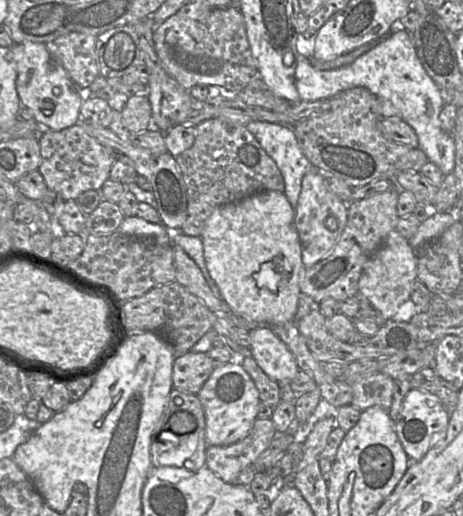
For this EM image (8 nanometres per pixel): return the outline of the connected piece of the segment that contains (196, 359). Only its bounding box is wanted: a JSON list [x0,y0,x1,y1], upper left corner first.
[173,350,213,394]

